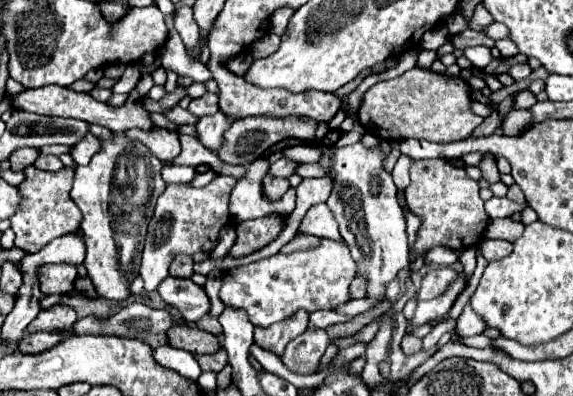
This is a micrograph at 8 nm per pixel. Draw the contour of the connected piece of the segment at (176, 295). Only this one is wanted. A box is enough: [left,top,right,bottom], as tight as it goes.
[157,277,211,321]

